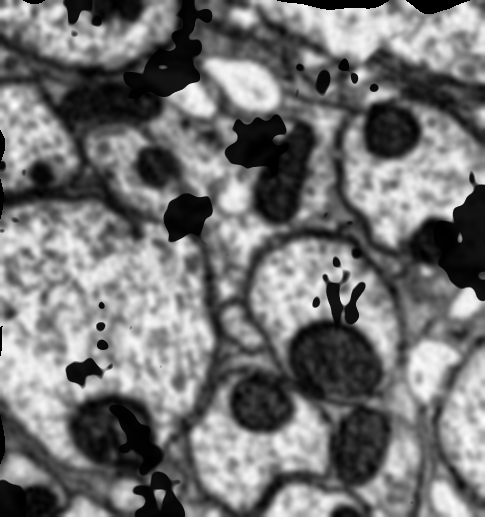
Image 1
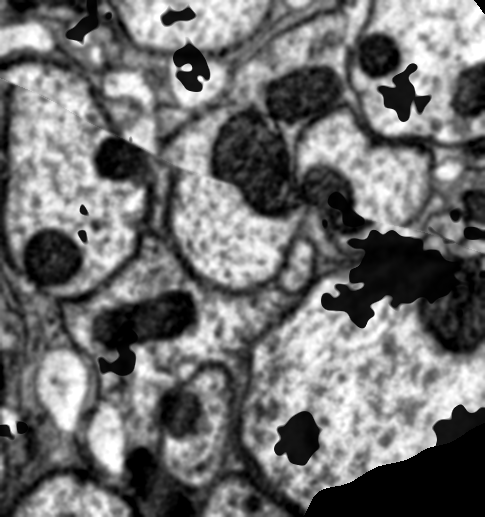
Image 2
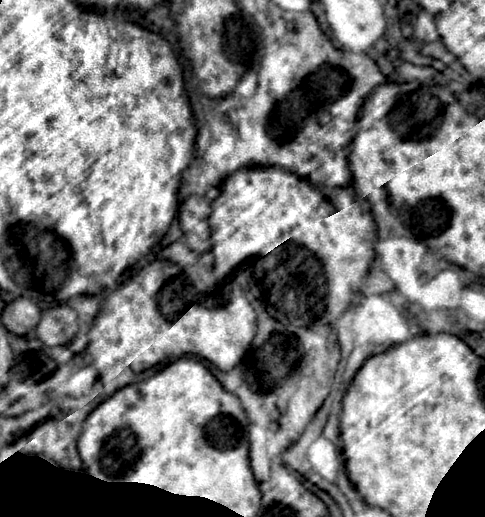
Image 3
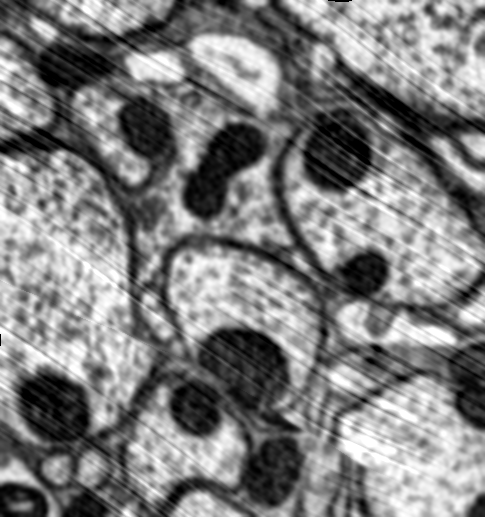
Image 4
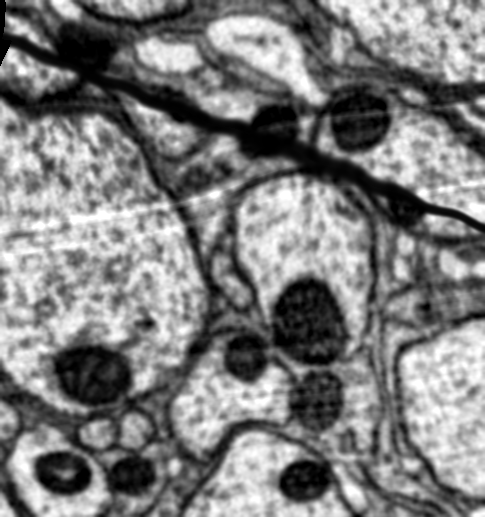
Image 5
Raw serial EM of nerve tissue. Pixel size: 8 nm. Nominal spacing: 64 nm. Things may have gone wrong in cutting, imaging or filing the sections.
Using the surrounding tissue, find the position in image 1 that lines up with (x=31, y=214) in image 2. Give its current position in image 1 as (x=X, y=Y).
(x=434, y=139)

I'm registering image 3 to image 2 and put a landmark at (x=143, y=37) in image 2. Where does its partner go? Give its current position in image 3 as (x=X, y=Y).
(x=443, y=339)

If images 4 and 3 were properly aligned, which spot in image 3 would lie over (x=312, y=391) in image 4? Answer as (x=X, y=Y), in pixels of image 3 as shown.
(x=347, y=319)

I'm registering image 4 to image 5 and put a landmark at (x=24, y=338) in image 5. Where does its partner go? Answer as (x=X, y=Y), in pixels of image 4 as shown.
(x=0, y=363)

